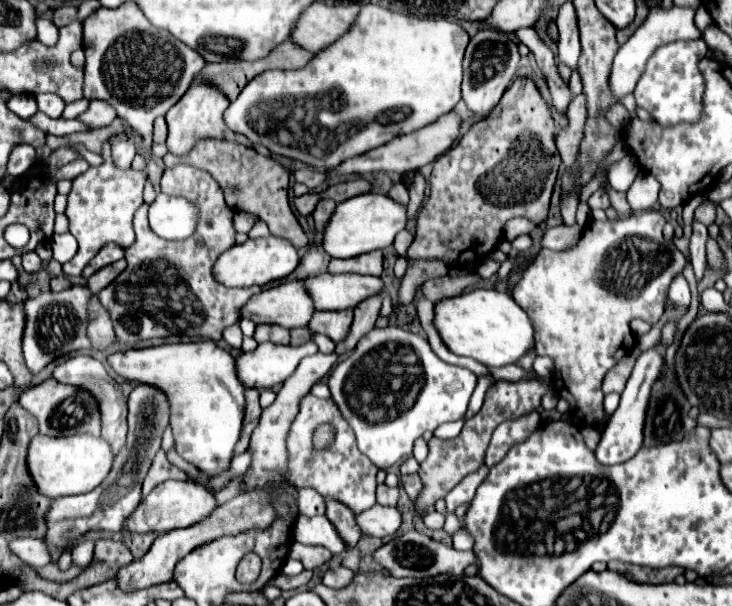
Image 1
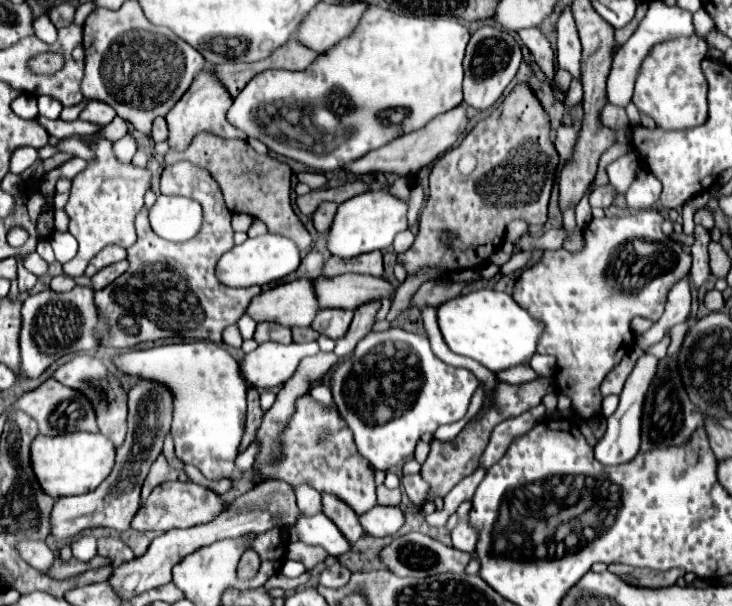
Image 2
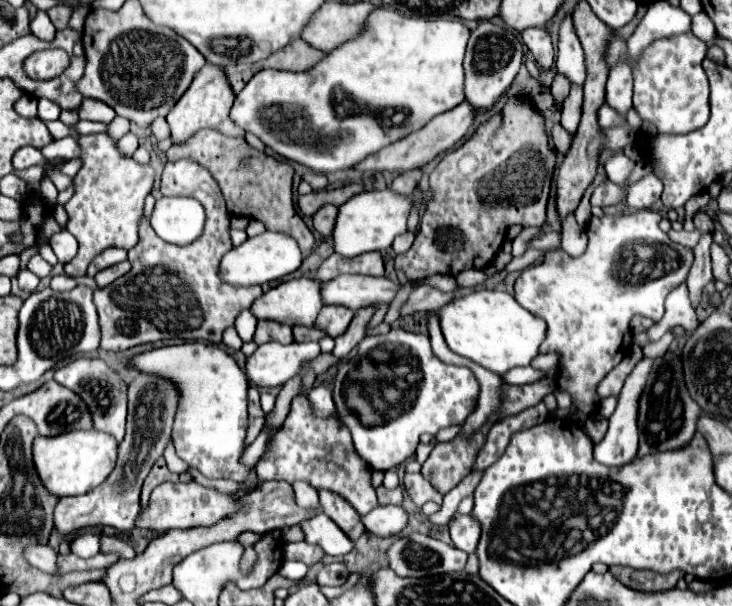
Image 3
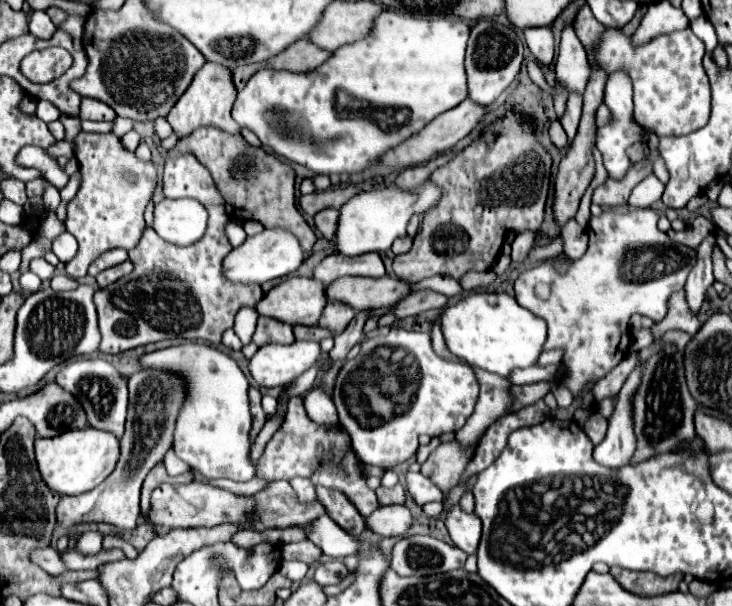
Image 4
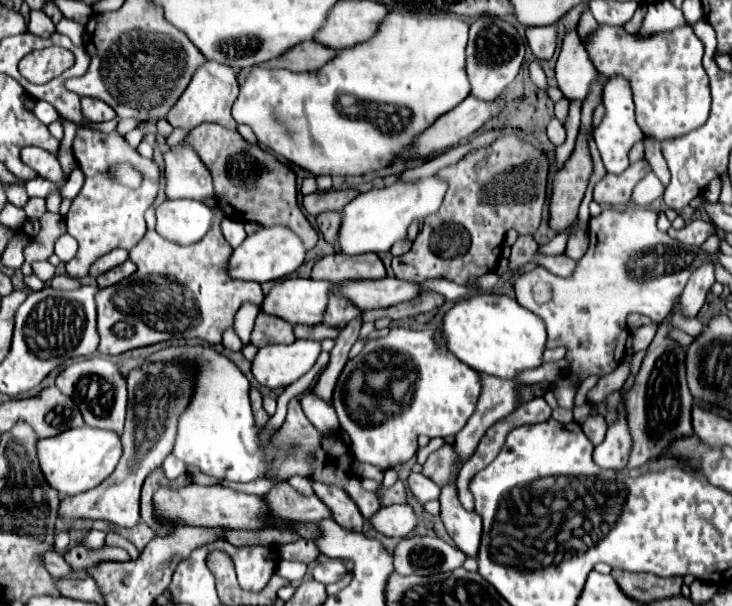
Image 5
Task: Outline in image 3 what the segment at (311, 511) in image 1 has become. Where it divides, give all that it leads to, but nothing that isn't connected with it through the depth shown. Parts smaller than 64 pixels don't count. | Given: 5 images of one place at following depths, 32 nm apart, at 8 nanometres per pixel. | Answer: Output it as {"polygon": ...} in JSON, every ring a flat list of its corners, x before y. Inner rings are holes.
{"polygon":[[296,480,296,482,292,482,292,488,296,492,296,502,302,508,316,508,318,506,318,492,316,492,316,488,312,488,312,484,308,484,304,480]]}

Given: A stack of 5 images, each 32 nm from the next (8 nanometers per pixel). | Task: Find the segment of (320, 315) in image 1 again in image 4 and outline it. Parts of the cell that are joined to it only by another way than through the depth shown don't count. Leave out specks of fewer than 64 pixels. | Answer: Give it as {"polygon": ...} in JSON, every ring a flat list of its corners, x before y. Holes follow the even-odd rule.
{"polygon":[[328,302,324,308,324,316,320,318,320,326,332,328,332,332,342,332,348,322,356,316,356,310,344,302]]}

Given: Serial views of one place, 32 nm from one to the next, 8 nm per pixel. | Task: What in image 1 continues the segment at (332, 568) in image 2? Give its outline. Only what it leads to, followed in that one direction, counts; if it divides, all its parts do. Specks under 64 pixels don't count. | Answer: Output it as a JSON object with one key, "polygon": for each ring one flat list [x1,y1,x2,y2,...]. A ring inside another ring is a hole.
{"polygon":[[332,566,322,574,322,584,330,586,330,588,344,588,352,582,354,572,344,568,344,566]]}

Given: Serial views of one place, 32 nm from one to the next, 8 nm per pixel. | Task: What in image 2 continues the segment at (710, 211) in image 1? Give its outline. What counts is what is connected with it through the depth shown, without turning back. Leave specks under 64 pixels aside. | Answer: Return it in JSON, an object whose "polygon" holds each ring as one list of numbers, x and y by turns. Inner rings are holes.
{"polygon":[[698,210,698,212,694,214,694,224,702,226,702,228,706,228,706,230,712,230,712,228,714,228,714,218,712,218,712,214,710,214,708,210]]}

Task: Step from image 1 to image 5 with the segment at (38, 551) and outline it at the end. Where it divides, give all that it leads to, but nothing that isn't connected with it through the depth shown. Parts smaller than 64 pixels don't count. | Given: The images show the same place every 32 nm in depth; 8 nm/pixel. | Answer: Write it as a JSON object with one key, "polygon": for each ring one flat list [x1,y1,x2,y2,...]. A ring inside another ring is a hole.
{"polygon":[[48,552,48,556,44,556,44,566,48,568,48,572,52,576,70,576,74,570,70,568,70,564,64,560,62,554,58,552]]}

